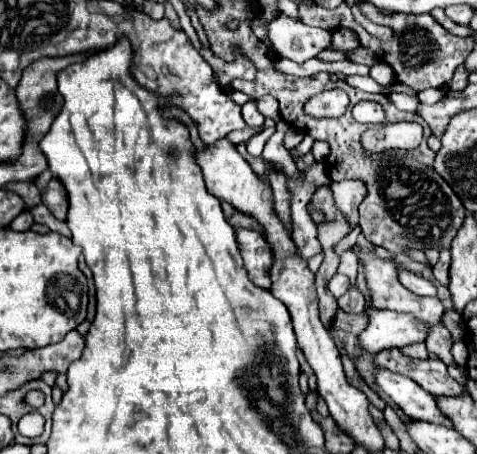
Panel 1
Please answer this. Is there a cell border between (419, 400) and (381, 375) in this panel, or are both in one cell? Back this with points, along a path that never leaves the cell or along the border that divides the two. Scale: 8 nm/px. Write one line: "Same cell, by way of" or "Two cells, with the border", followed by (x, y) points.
Same cell, by way of (405, 394)

